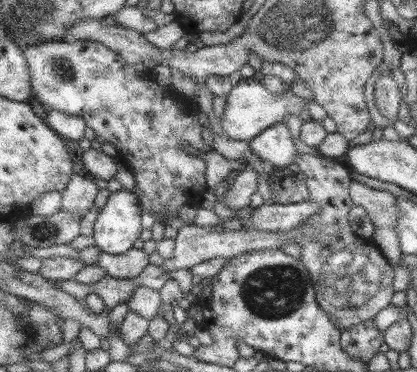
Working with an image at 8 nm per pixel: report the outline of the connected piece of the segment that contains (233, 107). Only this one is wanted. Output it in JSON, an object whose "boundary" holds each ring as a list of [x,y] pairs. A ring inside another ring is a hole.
{"boundary":[[[241,80],[227,94],[223,114],[218,121],[226,138],[248,143],[269,126],[285,121],[288,115],[299,117],[303,110],[307,110],[303,107],[303,100],[288,89],[281,94],[270,94],[259,81]]]}

